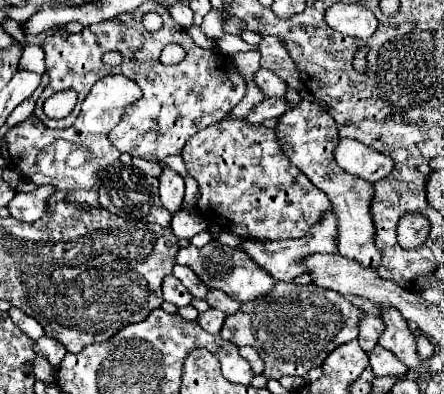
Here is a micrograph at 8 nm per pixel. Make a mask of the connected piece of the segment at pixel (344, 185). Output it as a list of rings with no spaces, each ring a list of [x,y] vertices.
[[[302,99],[294,109],[288,109],[282,117],[280,117],[280,125],[278,125],[278,137],[282,143],[284,153],[290,157],[290,161],[302,171],[306,173],[306,177],[318,187],[322,189],[328,199],[332,201],[332,211],[338,217],[338,249],[342,257],[348,257],[352,261],[358,261],[360,265],[364,265],[364,269],[372,269],[376,271],[380,265],[380,249],[376,249],[376,231],[372,225],[372,183],[360,179],[360,177],[352,177],[350,173],[346,173],[344,169],[340,169],[340,165],[336,165],[336,159],[332,157],[334,149],[336,149],[336,141],[340,141],[338,129],[334,119],[318,105],[312,103],[308,99]]]

